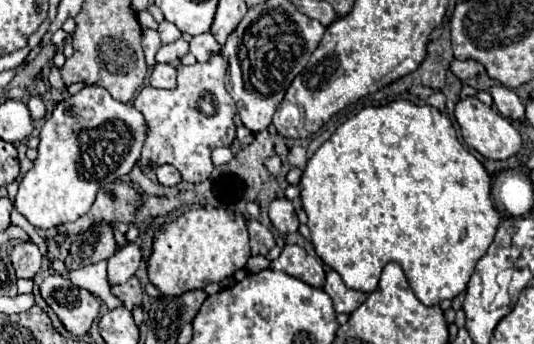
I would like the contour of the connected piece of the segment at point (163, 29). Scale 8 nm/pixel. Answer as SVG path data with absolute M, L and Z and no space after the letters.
M166 20L158 26L158 34L160 34L160 40L163 45L170 44L170 42L174 42L174 40L178 40L182 36L182 32L174 24L170 24Z

